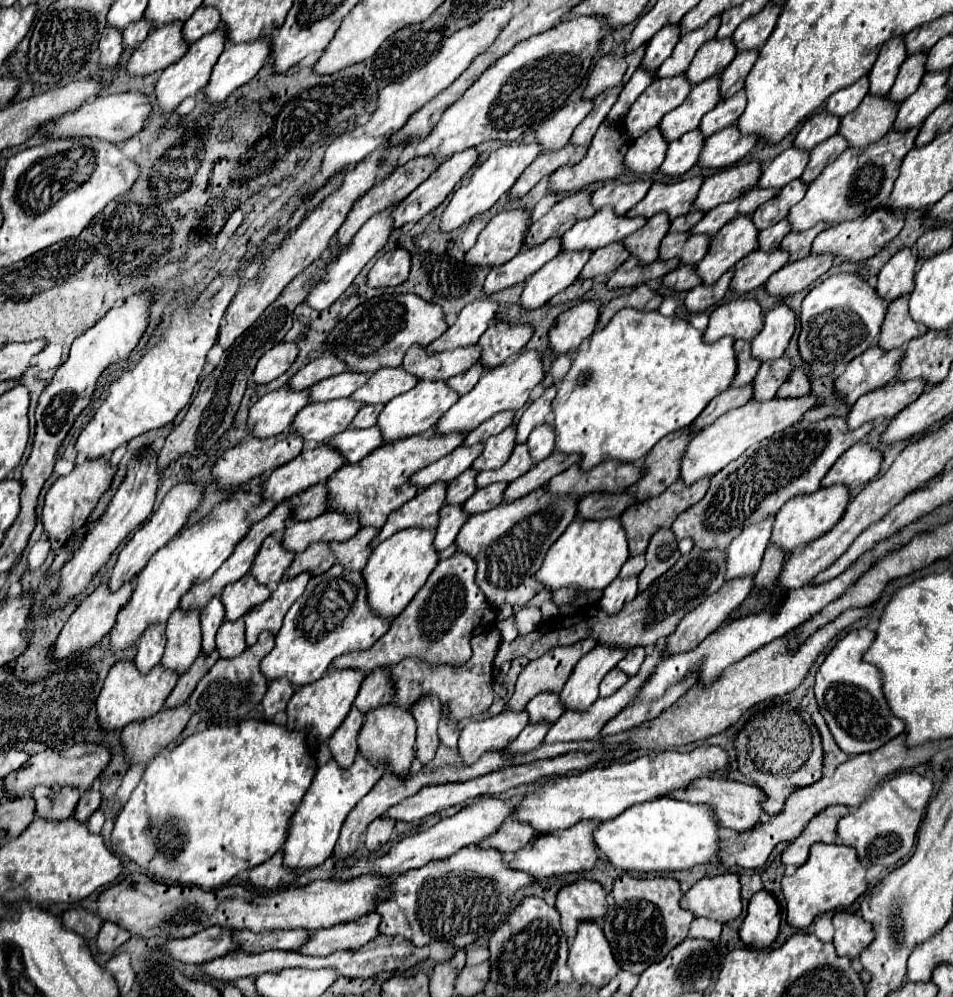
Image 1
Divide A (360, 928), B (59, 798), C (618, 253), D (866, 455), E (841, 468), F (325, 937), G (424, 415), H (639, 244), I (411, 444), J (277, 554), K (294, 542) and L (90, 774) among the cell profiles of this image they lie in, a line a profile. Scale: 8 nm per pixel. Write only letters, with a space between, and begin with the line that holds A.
A F
B
C
D E
G
H
I
J
K
L

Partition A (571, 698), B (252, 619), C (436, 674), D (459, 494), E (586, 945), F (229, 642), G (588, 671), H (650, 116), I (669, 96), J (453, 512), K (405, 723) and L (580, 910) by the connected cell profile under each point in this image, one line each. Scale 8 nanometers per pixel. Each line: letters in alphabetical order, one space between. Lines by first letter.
A G
B
C
D
E
F
H I
J
K
L

